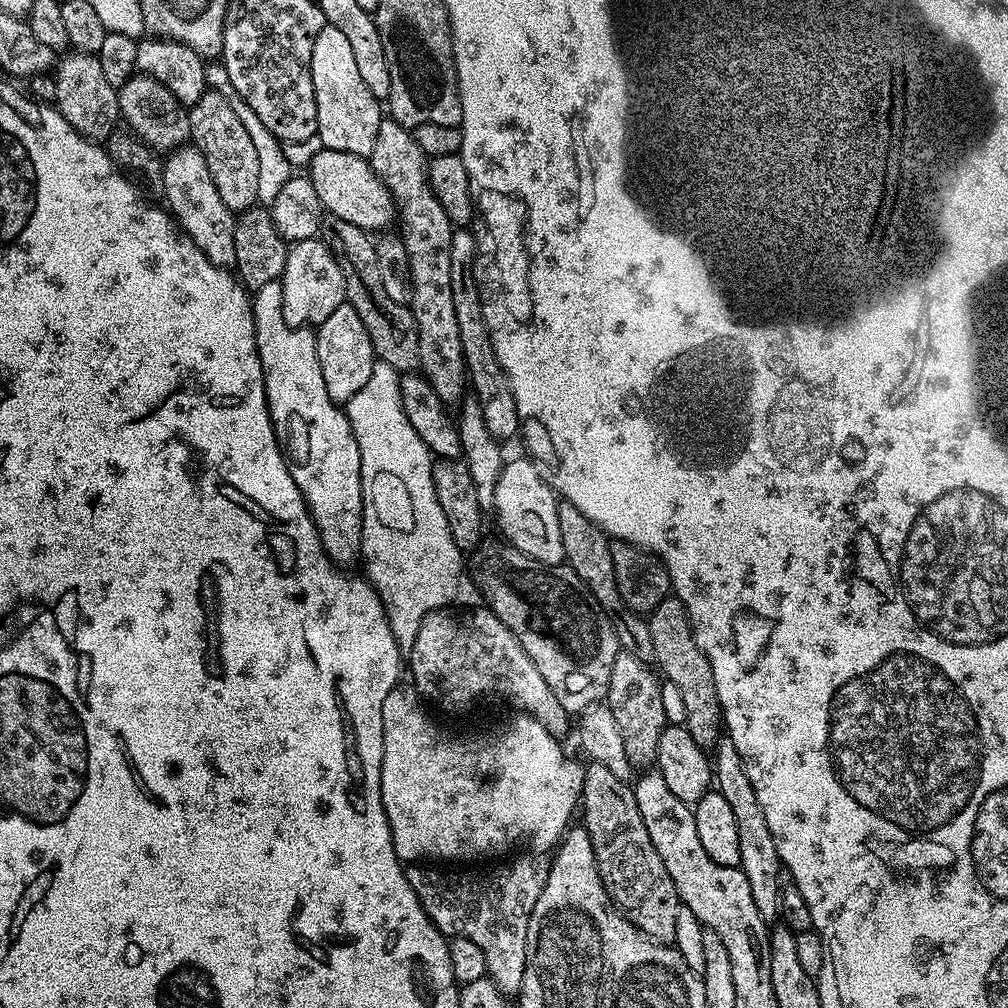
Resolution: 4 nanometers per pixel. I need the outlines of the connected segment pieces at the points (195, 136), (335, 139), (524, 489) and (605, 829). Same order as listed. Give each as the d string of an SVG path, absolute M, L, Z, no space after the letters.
M213 90L206 91L196 104L188 108L188 117L192 134L191 143L200 149L210 166L210 178L218 186L218 195L222 202L234 214L244 212L257 203L258 194L258 157L254 150L253 140L246 134L230 102L222 94Z
M325 23L324 28L318 30L314 54L310 54L310 74L314 82L314 102L318 106L316 135L321 145L346 154L371 157L382 119L382 104L370 94L370 86L360 77L350 42L338 26Z
M509 459L500 471L498 486L494 486L494 515L500 523L501 530L504 531L503 539L537 564L563 564L566 560L566 553L562 546L562 530L558 522L557 493L542 475L541 469L531 459L523 459Z
M595 762L584 768L584 791L582 793L582 826L587 829L594 846L600 877L610 894L612 903L623 912L627 920L659 944L671 945L674 926L681 908L680 895L666 874L654 842L646 830L646 822L638 810L636 793L627 780L617 778L606 766Z

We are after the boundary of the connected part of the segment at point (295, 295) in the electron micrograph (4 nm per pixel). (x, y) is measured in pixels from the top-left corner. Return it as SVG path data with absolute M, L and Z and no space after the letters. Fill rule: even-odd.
M313 238L310 240L297 240L289 247L284 275L279 282L282 286L282 314L286 322L292 328L305 326L318 326L326 318L330 318L331 312L340 304L345 303L344 294L345 274L343 268L334 258L334 254L328 249L323 239Z

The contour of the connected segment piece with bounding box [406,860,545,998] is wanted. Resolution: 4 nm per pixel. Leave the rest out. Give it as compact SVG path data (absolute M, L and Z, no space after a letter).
M512 860L481 872L443 872L440 866L412 866L406 875L418 902L437 930L445 937L470 938L482 950L488 967L487 979L512 998L519 993L526 966L528 923L534 902L544 889L545 873L528 860Z

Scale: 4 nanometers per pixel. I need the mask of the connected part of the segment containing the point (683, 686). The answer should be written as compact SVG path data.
M675 598L664 600L647 617L647 622L650 630L650 642L654 642L652 660L655 663L660 663L659 671L662 673L663 679L667 683L669 680L676 687L676 692L680 695L680 704L688 711L686 727L690 730L694 742L698 742L702 746L715 745L718 740L716 727L719 729L722 724L720 699L716 693L714 678L706 654L700 649L696 635L692 633L692 624L688 620L686 606Z

